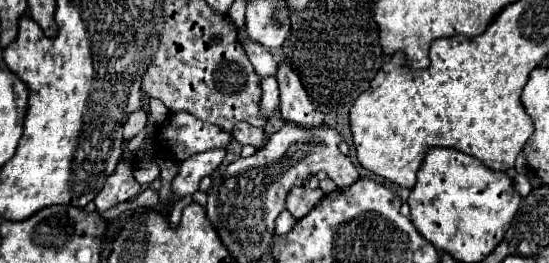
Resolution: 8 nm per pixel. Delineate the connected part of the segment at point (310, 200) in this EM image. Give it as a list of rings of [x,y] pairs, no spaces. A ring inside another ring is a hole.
[[[292,188],[292,192],[288,194],[288,200],[286,200],[286,210],[296,218],[300,220],[302,216],[306,216],[316,204],[318,200],[324,198],[324,192],[322,190],[302,190],[302,188]]]

